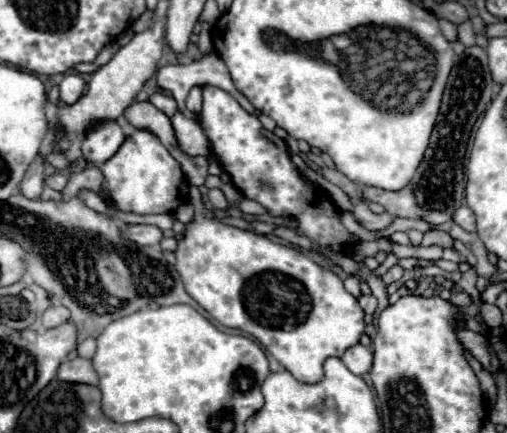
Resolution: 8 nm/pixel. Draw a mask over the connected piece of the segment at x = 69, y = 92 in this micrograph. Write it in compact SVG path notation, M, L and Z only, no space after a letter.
M65 74L59 88L61 88L61 100L67 104L75 104L85 90L85 80L79 74Z

